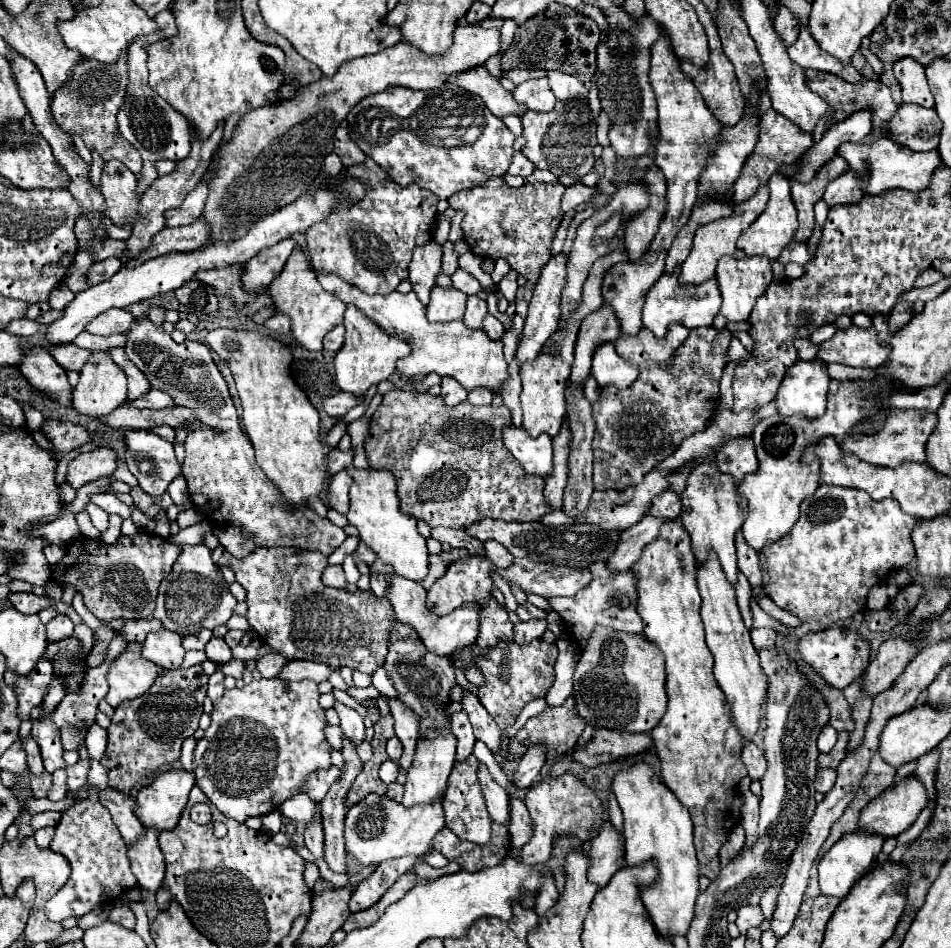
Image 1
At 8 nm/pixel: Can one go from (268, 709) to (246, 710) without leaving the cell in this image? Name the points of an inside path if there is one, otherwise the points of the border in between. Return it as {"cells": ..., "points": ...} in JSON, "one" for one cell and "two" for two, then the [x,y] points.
{"cells":"one","points":[[257,712]]}

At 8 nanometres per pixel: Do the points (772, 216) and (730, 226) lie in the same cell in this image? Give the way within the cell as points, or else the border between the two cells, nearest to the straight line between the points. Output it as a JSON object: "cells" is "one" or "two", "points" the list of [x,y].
{"cells":"two","points":[[740,250],[736,244],[737,239],[766,209],[770,199],[768,185]]}

